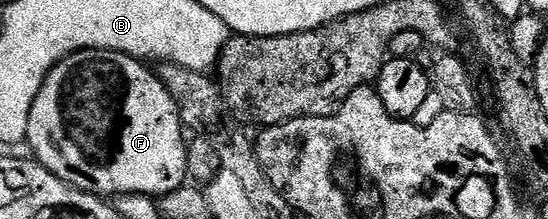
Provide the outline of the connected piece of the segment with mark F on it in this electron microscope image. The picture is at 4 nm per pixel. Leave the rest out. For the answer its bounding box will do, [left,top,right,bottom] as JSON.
[26,50,186,200]

